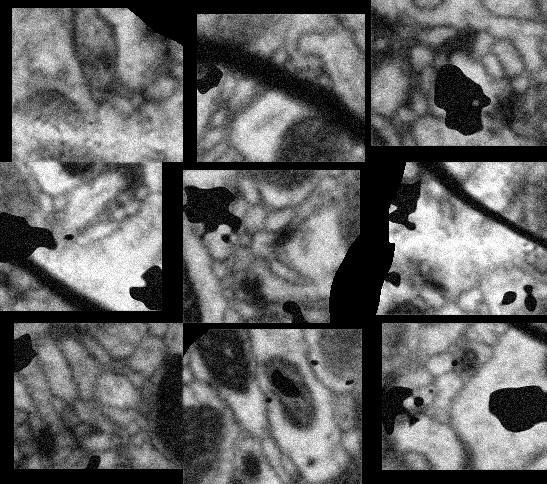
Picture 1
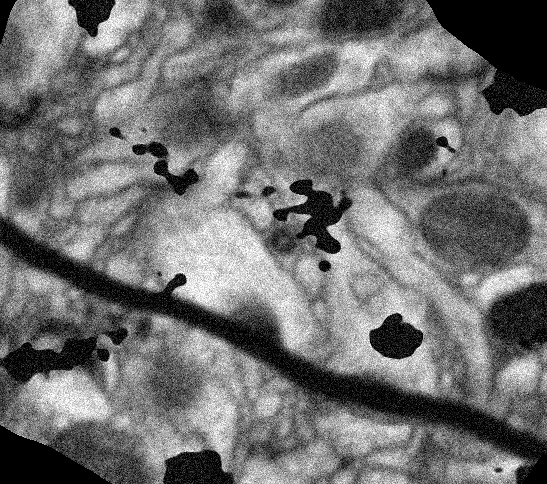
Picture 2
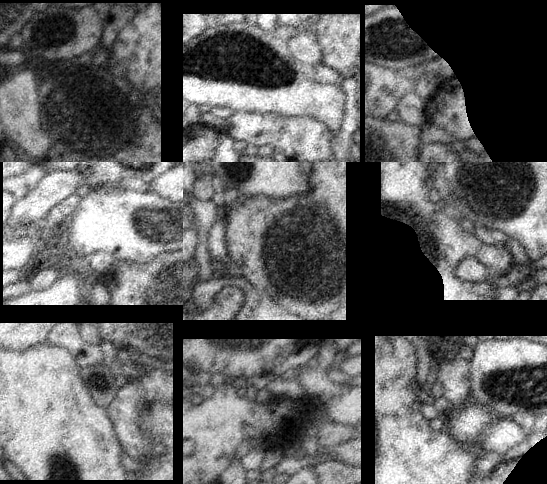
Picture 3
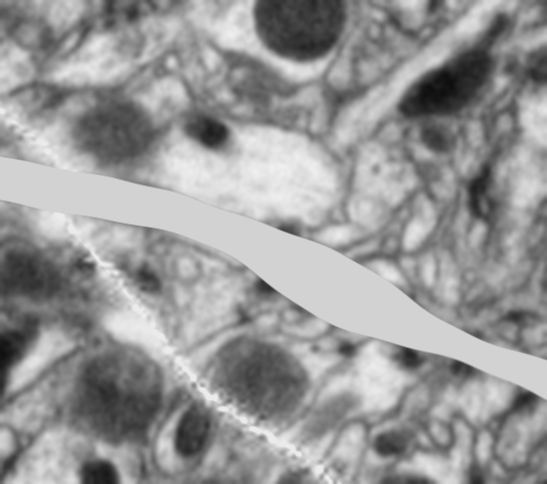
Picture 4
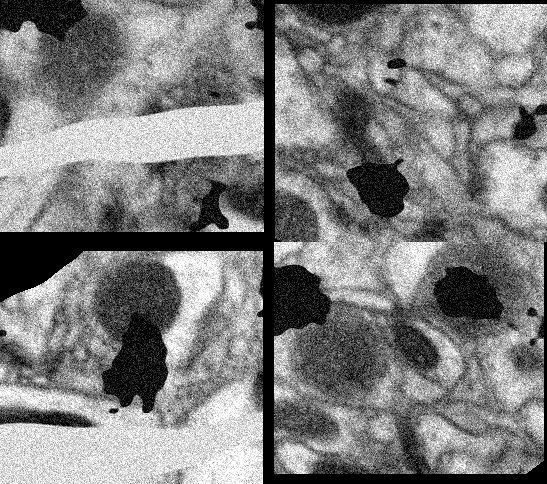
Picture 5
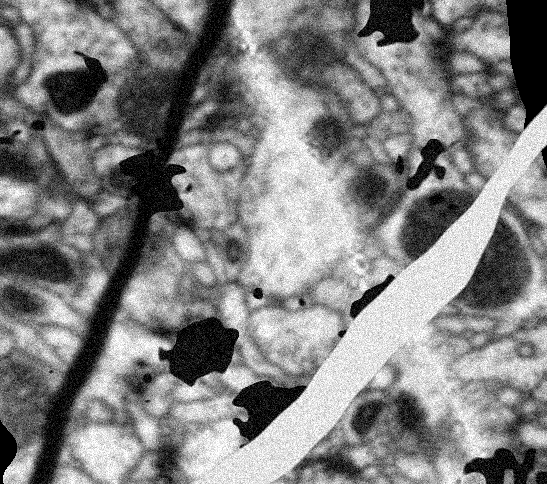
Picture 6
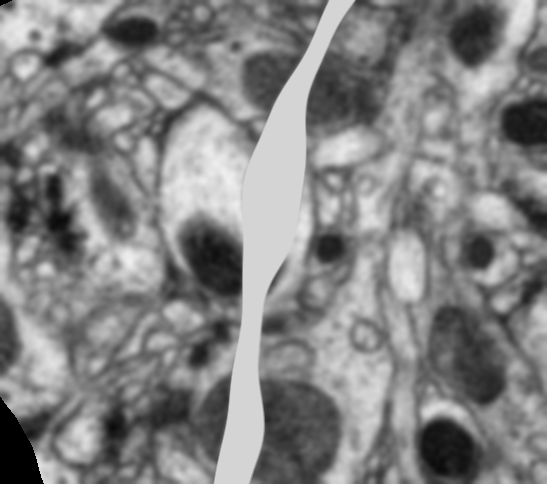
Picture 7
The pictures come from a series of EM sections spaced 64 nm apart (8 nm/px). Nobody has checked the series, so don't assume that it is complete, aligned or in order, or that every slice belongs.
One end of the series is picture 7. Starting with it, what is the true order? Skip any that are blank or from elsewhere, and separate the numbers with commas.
7, 2, 1, 3, 5, 4, 6

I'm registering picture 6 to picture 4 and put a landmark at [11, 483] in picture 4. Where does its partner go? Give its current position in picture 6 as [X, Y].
[58, 0]

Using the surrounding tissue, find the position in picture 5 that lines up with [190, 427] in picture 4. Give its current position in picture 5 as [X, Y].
[415, 340]

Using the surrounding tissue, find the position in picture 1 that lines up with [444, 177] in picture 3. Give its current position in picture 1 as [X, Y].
[307, 203]

